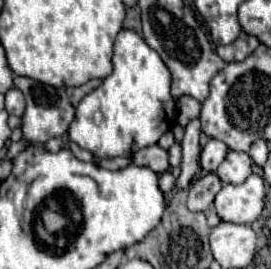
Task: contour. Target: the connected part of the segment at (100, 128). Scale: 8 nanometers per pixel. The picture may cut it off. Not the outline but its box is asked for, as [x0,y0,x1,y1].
[68,29,176,159]

